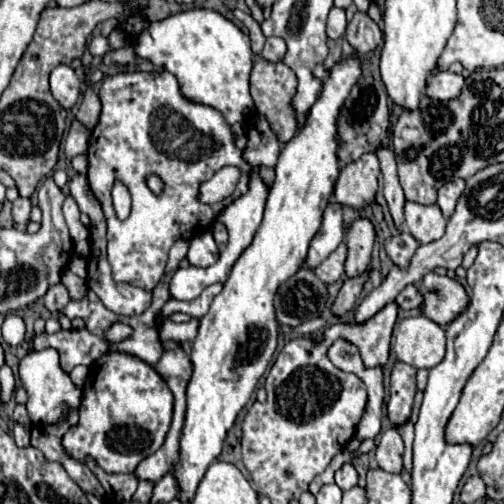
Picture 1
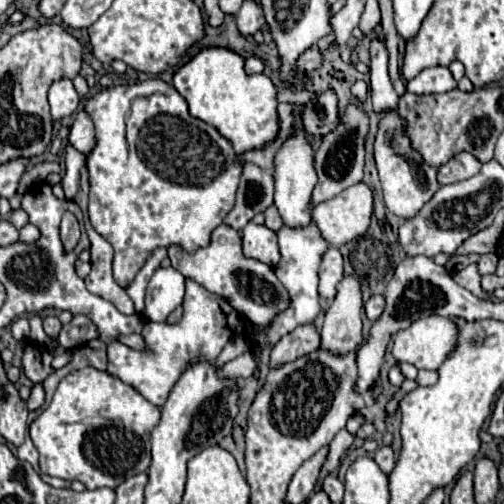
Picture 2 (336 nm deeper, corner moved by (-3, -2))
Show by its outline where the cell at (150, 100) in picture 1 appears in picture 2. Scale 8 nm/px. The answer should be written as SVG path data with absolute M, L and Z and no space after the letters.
M149 78L135 86L103 88L85 100L85 112L95 124L95 148L87 154L87 168L91 180L89 192L89 220L91 226L111 242L115 250L113 278L121 288L127 288L155 248L179 244L193 252L209 244L211 230L223 224L241 178L241 158L235 154L231 142L219 134L211 124L193 118L187 110L185 98L161 78Z

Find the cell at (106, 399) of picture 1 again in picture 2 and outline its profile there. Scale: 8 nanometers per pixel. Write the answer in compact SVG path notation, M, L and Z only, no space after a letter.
M97 368L75 370L61 380L49 408L31 424L31 438L39 450L39 466L43 474L65 480L79 480L89 490L109 486L117 488L131 476L145 472L151 464L151 430L159 424L161 410L147 402L133 386L121 382L109 372Z

